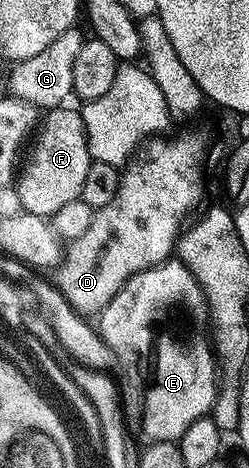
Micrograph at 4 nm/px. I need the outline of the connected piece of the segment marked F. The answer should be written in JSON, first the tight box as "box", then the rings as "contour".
{"box":[16,109,92,217],"contour":[[[53,109],[45,112],[46,120],[43,121],[26,160],[25,155],[21,160],[20,170],[16,175],[16,188],[22,202],[21,210],[25,213],[51,217],[61,206],[81,196],[84,176],[88,173],[92,160],[81,114],[77,110],[66,110]]]}

